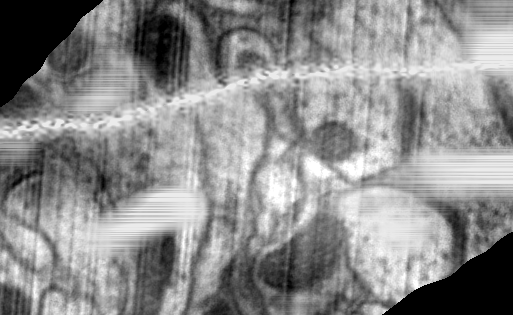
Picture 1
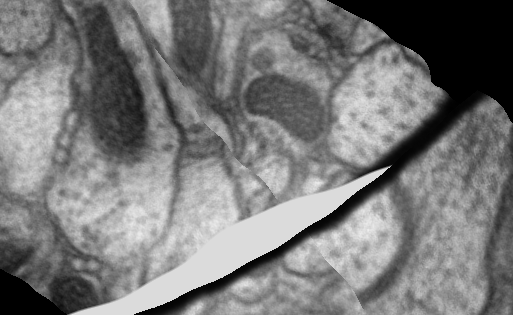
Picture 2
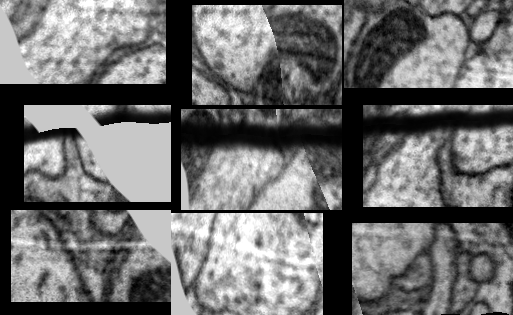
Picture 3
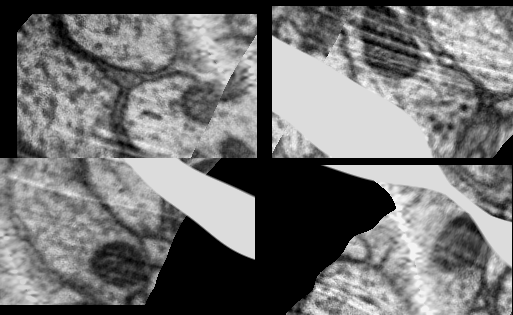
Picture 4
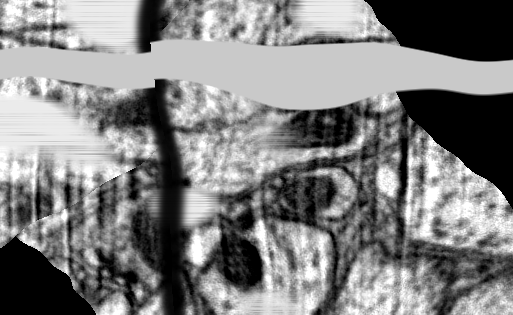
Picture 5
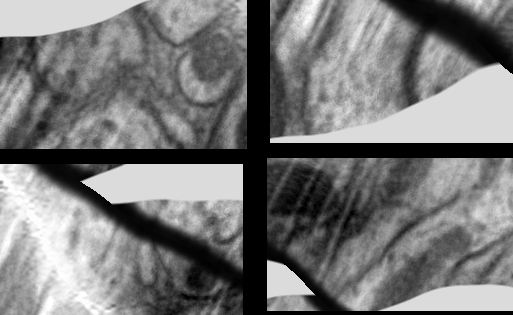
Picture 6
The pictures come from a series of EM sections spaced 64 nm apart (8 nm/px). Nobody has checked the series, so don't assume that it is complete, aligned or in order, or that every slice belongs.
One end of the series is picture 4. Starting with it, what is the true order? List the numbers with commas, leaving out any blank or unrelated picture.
4, 3, 2, 1, 6, 5

